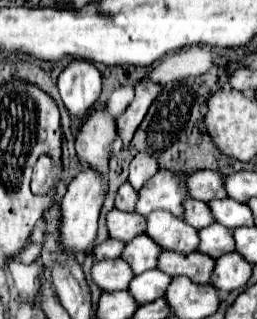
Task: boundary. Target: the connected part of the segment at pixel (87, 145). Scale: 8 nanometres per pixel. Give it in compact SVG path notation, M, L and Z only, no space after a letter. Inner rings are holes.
M104 107L94 109L90 117L82 123L82 129L76 137L76 153L82 167L88 167L108 177L108 159L110 159L110 147L116 139L116 123L106 113Z

